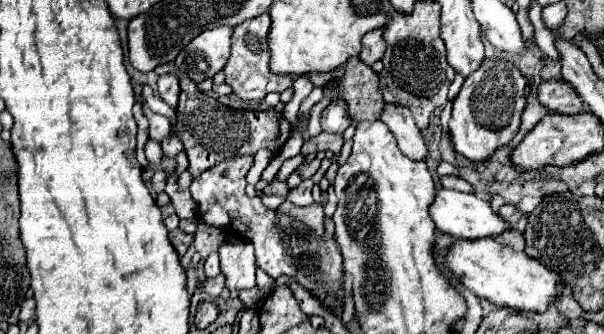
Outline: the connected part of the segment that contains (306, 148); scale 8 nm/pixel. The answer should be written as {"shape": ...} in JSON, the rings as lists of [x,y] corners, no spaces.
{"shape":[[[322,132],[322,134],[318,134],[316,138],[310,138],[308,142],[304,142],[304,146],[302,146],[302,154],[308,154],[308,152],[324,152],[324,150],[340,152],[342,142],[344,142],[342,136]]]}

